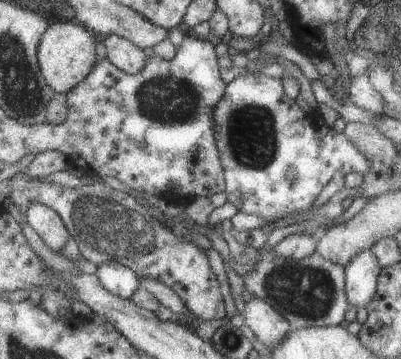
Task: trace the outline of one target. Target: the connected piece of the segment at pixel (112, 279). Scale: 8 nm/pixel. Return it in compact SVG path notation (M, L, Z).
M111 259L111 262L102 262L97 266L95 273L113 294L124 299L131 299L136 290L141 287L140 276L123 263Z

